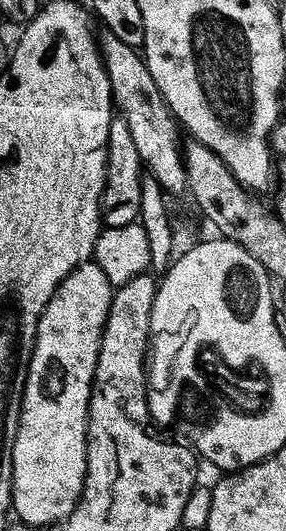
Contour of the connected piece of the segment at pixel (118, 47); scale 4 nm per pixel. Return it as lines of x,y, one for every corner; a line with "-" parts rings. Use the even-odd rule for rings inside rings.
106,31
100,33
99,47
101,59
105,62
105,73
109,75
116,111
120,119
127,122
131,138
135,138
135,150
139,150
144,171
154,176
165,194
170,197
185,196
188,186
185,161
179,144
177,148
177,136
173,133
178,122
163,94
159,94
159,86
155,86
155,78
151,78
151,70
147,70
144,55

